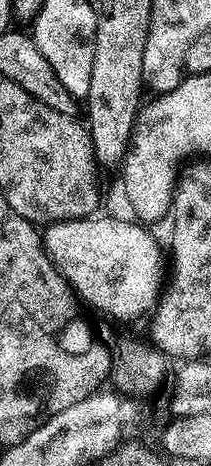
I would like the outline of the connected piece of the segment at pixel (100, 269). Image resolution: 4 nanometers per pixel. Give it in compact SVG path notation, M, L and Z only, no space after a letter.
M98 218L49 224L44 231L47 255L62 272L73 294L96 310L114 319L138 319L153 312L164 287L162 251L157 241L138 223Z

